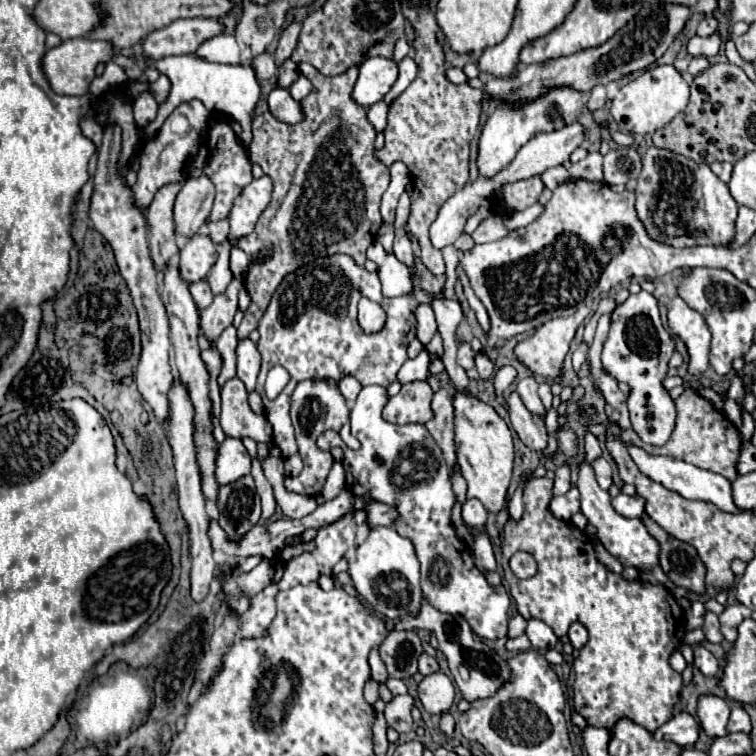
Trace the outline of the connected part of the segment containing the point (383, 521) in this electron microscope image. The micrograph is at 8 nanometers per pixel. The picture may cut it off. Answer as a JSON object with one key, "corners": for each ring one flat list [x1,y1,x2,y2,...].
{"corners":[[373,502,365,506,367,510,367,524,371,528,375,526,395,526,395,520,399,518,399,512,393,506,381,504,381,502]]}

